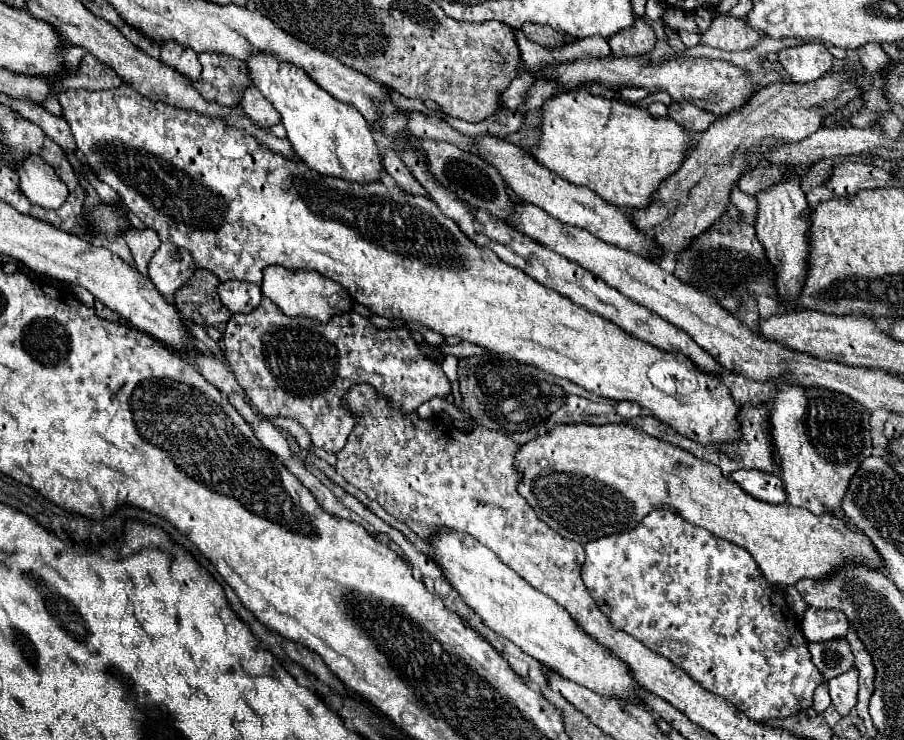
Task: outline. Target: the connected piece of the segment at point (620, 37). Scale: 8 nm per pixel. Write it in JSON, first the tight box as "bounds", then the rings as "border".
{"bounds":[609,17,655,57],"border":[[[637,17],[631,29],[625,29],[609,39],[611,57],[641,57],[649,53],[655,45],[653,29]]]}

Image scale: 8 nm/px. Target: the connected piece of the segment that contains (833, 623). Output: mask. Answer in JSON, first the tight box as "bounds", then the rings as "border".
{"bounds":[801,607,849,641],"border":[[[807,607],[801,619],[801,631],[807,637],[807,641],[829,641],[845,637],[847,627],[849,627],[847,617],[841,611],[831,609]]]}

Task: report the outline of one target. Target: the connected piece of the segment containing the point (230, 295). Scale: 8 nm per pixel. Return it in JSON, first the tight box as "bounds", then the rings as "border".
{"bounds":[219,281,263,313],"border":[[[225,281],[219,285],[219,297],[221,303],[231,313],[251,313],[255,305],[259,305],[263,293],[259,285],[245,283],[245,281]]]}

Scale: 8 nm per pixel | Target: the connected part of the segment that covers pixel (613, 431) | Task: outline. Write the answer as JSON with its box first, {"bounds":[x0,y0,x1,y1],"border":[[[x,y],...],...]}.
{"bounds":[515,423,883,585],"border":[[[629,423],[601,427],[555,425],[545,435],[531,439],[529,443],[521,445],[521,449],[517,449],[515,469],[521,473],[521,481],[517,485],[519,495],[533,507],[537,517],[561,537],[583,545],[603,535],[631,531],[653,509],[671,509],[691,525],[703,527],[715,537],[747,549],[757,561],[765,579],[775,585],[793,585],[805,577],[823,579],[843,561],[861,561],[869,567],[883,565],[881,557],[871,547],[871,541],[861,531],[851,529],[843,519],[835,519],[829,515],[813,515],[807,509],[793,507],[789,503],[771,505],[753,499],[735,481],[725,477],[719,467],[693,457],[681,447],[659,441]]]}

